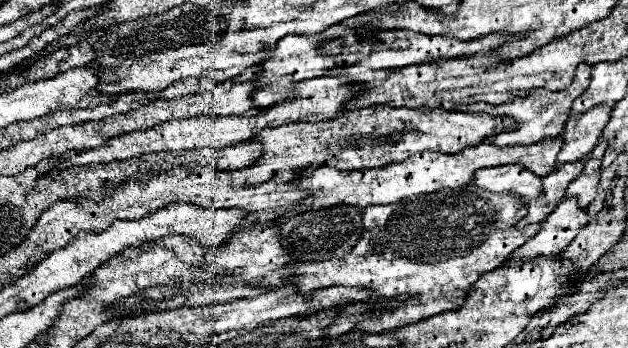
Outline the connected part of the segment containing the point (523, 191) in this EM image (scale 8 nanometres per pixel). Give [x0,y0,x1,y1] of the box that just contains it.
[471,166,541,200]

